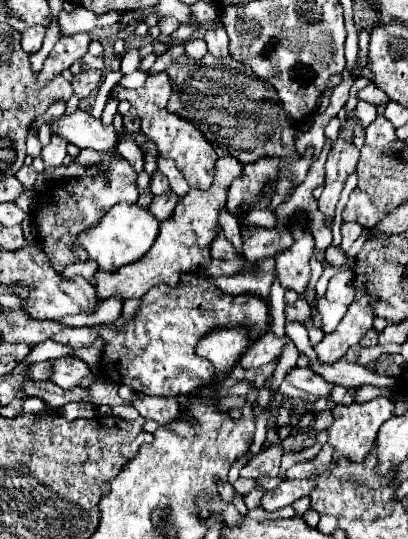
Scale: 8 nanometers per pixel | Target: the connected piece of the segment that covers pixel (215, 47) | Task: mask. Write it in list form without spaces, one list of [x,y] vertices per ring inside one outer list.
[[[217,28],[217,30],[213,30],[213,32],[209,30],[203,40],[207,42],[207,48],[209,48],[209,52],[211,52],[213,56],[217,56],[217,58],[227,58],[227,56],[229,56],[229,48],[227,48],[229,38],[227,38],[225,28]]]

